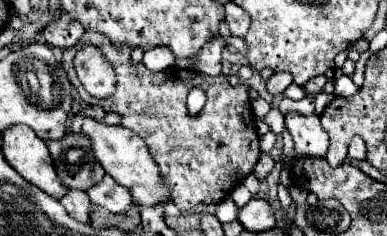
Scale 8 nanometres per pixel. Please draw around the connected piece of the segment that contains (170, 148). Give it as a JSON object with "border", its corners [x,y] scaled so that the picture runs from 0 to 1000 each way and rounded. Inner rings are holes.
{"border":[[[220,136],[209,161],[207,182],[163,212],[158,271],[173,297],[183,356],[199,373],[209,424],[220,424],[230,449],[261,449],[271,475],[307,483],[313,534],[354,559],[380,602],[385,644],[395,644],[421,754],[442,788],[442,839],[463,890],[494,890],[514,864],[561,864],[581,847],[597,805],[654,729],[674,636],[643,424],[643,364],[597,364],[581,314],[535,322],[452,280],[395,314],[390,297],[375,297],[370,271],[339,263],[333,195],[302,195],[271,144],[251,136]],[[220,178],[261,195],[266,229],[282,246],[282,263],[292,263],[302,314],[297,415],[245,424],[220,398],[220,373],[199,364],[209,347],[189,297],[183,254]],[[494,373],[519,373],[535,398],[535,432],[509,500],[494,500],[478,458],[483,390]]]}

